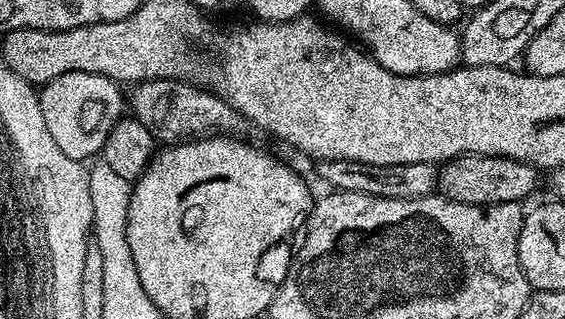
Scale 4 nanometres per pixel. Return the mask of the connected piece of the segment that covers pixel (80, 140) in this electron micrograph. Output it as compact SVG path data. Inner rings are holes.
M83 71L59 75L59 79L51 79L47 84L40 86L43 120L47 123L47 131L51 131L51 139L55 139L55 144L59 151L63 151L63 155L85 163L88 162L88 157L93 157L96 153L98 156L104 150L107 135L117 126L127 109L127 101L123 93L121 97L121 89L122 86L109 77Z

